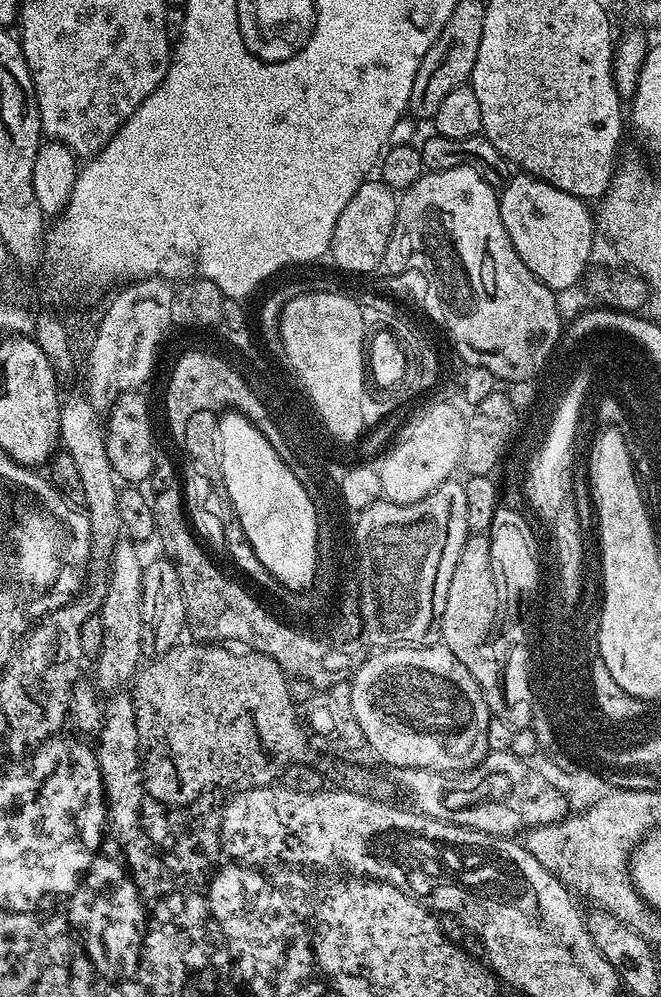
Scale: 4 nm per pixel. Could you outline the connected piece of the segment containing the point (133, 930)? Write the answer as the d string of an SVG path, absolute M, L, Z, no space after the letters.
M108 838L90 862L80 885L67 897L68 920L77 933L88 935L86 947L93 968L109 981L127 980L140 971L140 951L146 931L146 906L140 901L128 865L124 863L119 839Z

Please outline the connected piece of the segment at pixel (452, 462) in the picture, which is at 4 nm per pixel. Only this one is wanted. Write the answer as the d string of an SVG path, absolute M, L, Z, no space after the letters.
M436 401L435 407L428 408L423 415L417 416L412 424L401 426L388 451L380 457L375 465L378 479L382 482L383 499L395 504L409 504L426 498L443 480L453 475L455 468L461 467L464 458L464 443L466 442L466 416L456 404Z

